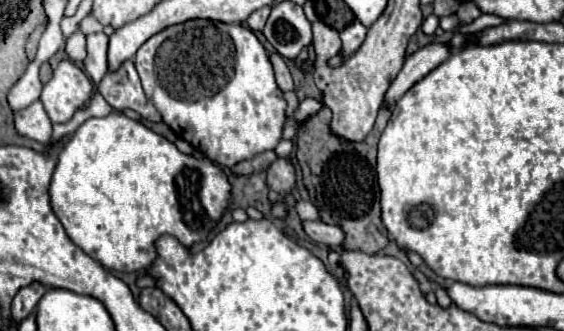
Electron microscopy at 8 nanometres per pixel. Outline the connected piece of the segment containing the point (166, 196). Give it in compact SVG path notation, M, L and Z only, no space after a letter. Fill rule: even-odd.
M113 111L107 117L87 119L63 145L57 155L49 197L53 213L77 247L103 267L137 273L157 257L153 241L165 233L177 237L187 247L207 239L229 205L231 185L221 167L207 157L195 159L193 155L185 155L171 141L153 133L143 123Z

